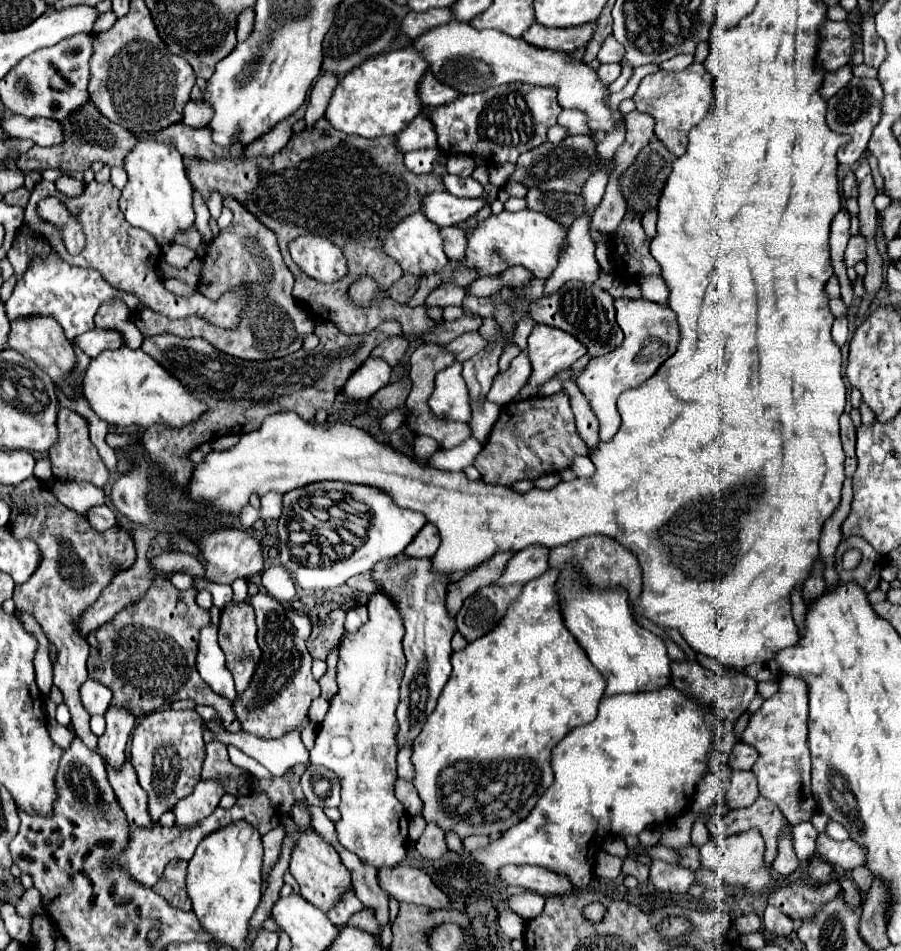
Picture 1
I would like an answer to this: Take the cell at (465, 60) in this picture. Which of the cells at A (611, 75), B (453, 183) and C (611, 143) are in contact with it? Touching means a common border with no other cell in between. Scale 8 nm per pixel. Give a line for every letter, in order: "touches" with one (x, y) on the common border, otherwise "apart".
A: touches (599, 78)
B: apart
C: touches (611, 131)

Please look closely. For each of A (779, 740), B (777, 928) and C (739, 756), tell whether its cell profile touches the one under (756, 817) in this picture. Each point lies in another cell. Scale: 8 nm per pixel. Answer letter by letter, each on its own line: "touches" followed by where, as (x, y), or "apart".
A: touches (777, 807)
B: apart
C: apart

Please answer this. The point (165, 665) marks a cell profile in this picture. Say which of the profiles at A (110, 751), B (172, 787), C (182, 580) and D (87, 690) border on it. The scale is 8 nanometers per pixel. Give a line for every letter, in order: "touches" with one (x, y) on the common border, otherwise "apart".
A: touches (128, 707)
B: touches (149, 713)
C: touches (179, 588)
D: touches (105, 686)

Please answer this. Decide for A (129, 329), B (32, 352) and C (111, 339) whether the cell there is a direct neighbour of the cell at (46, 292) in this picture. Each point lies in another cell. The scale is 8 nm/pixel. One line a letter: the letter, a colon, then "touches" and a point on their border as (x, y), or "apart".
A: touches (106, 302)
B: touches (46, 315)
C: touches (83, 332)

